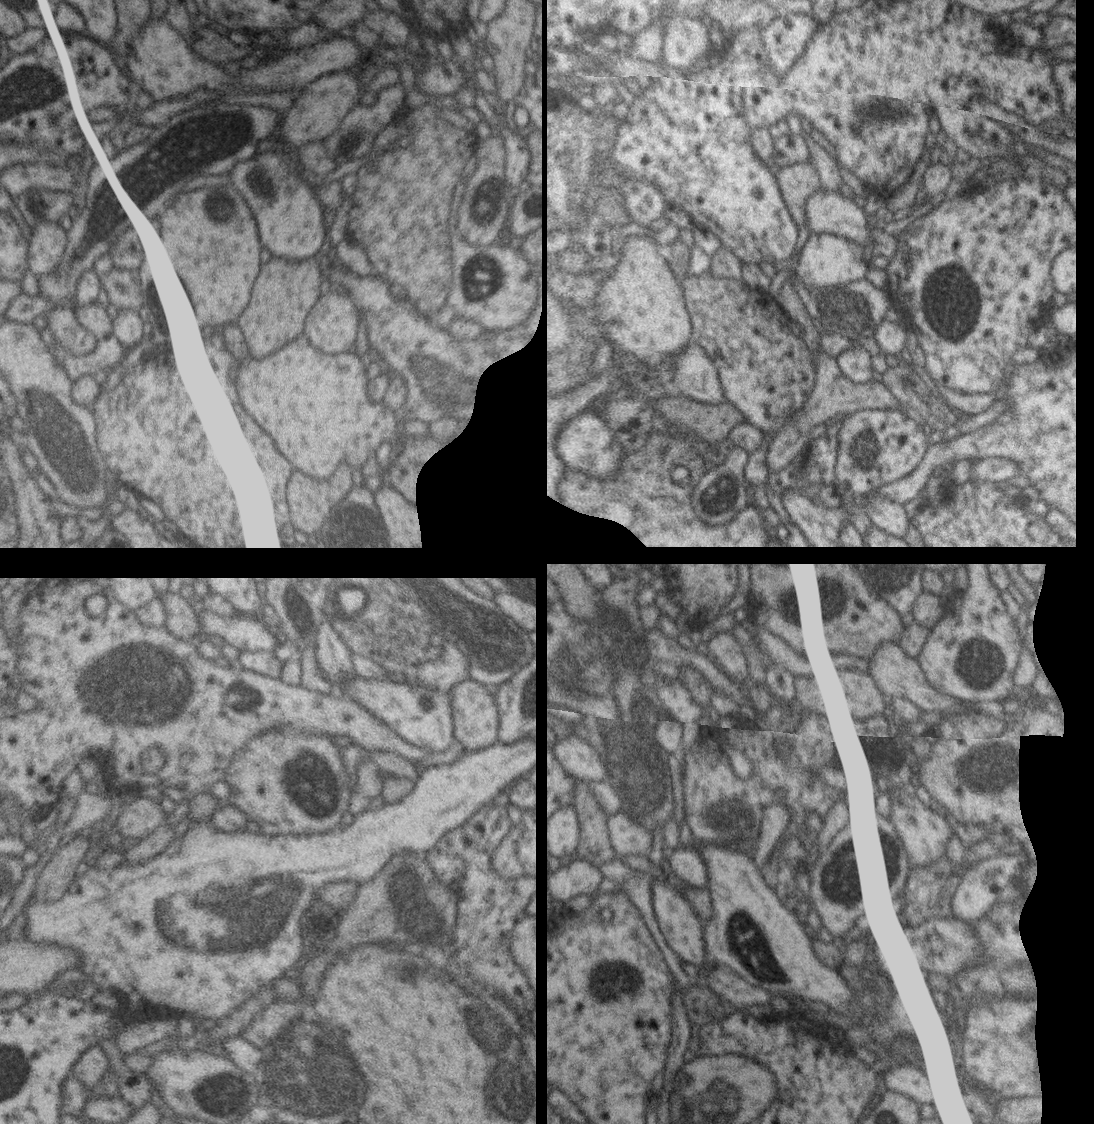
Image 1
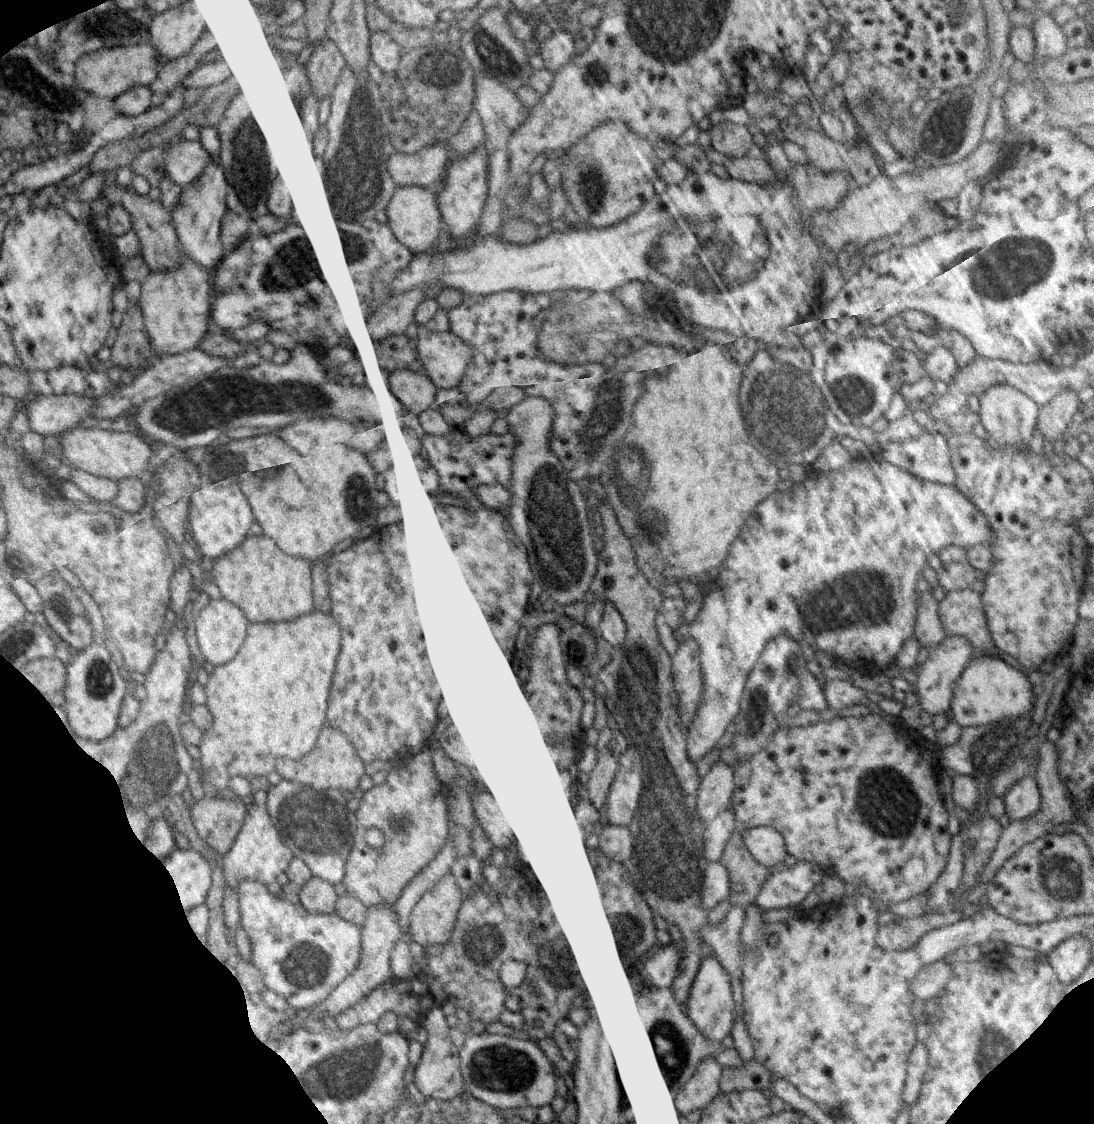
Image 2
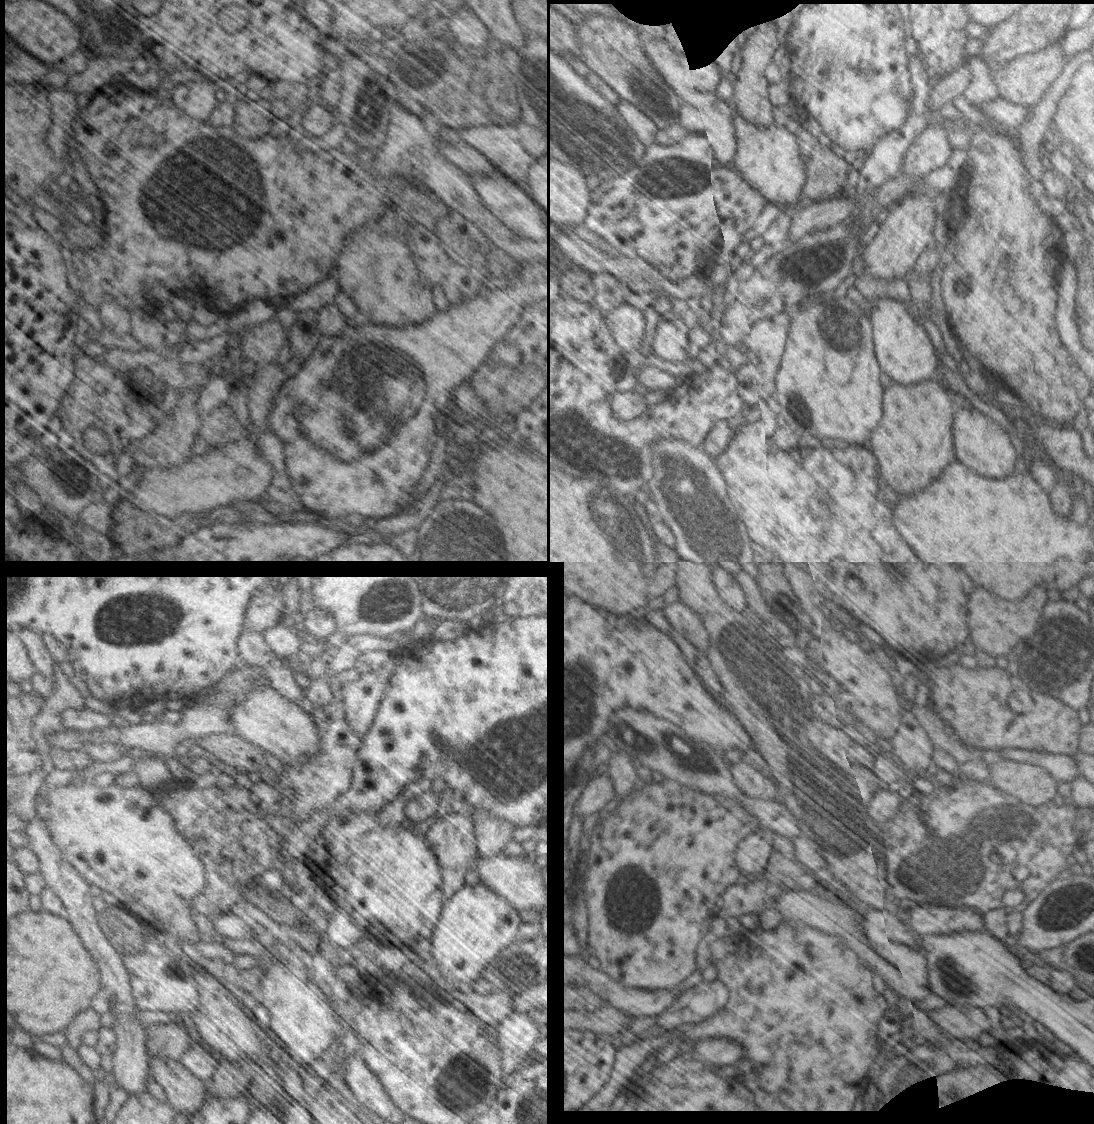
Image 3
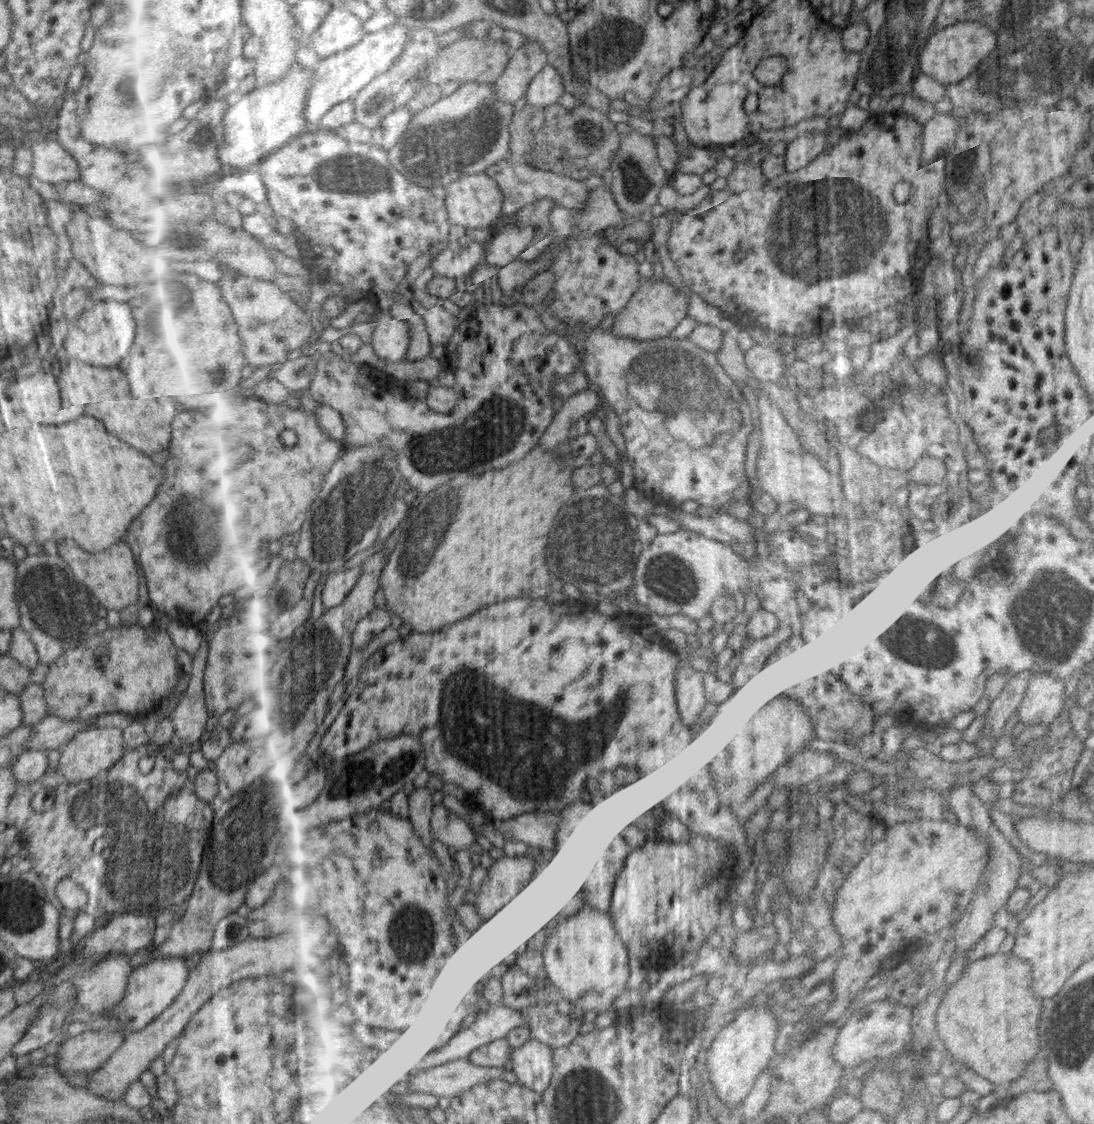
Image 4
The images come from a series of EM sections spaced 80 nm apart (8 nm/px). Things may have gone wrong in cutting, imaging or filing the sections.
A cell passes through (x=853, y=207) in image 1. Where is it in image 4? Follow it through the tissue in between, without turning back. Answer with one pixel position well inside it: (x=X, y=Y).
(x=508, y=879)

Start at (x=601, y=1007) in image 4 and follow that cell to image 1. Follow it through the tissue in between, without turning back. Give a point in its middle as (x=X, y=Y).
(x=828, y=260)

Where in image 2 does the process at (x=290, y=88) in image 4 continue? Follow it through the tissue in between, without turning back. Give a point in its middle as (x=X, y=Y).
(x=175, y=302)

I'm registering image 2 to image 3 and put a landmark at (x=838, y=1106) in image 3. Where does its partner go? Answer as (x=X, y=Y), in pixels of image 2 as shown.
(x=864, y=1111)

